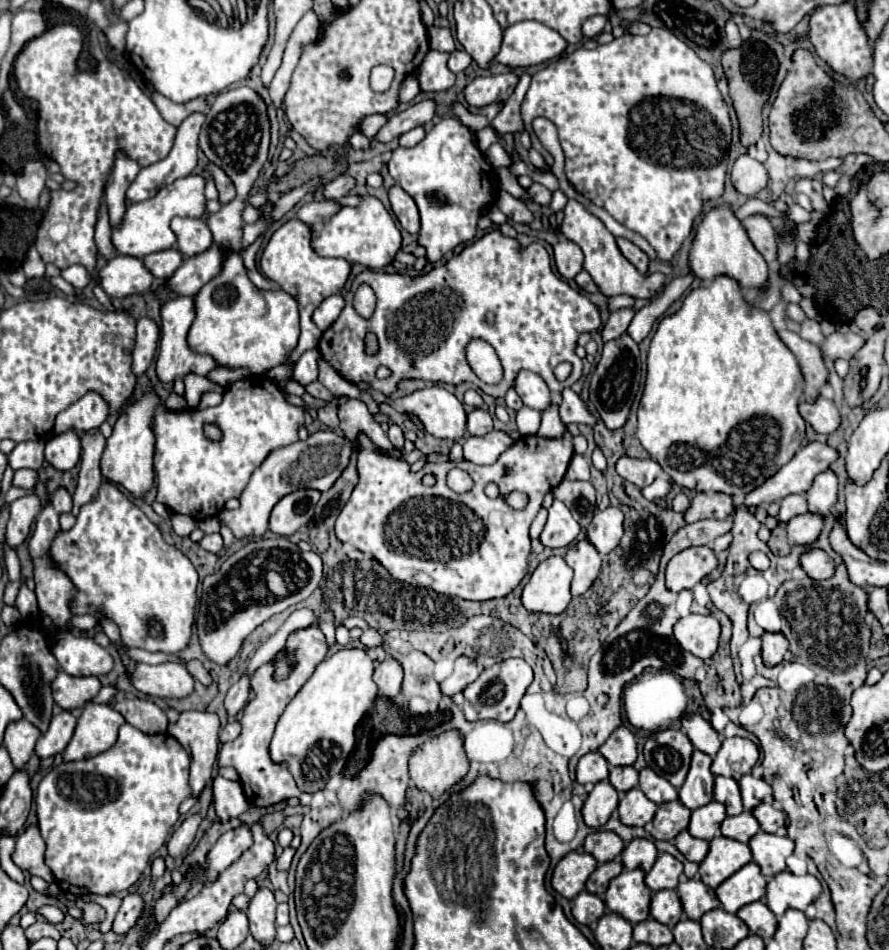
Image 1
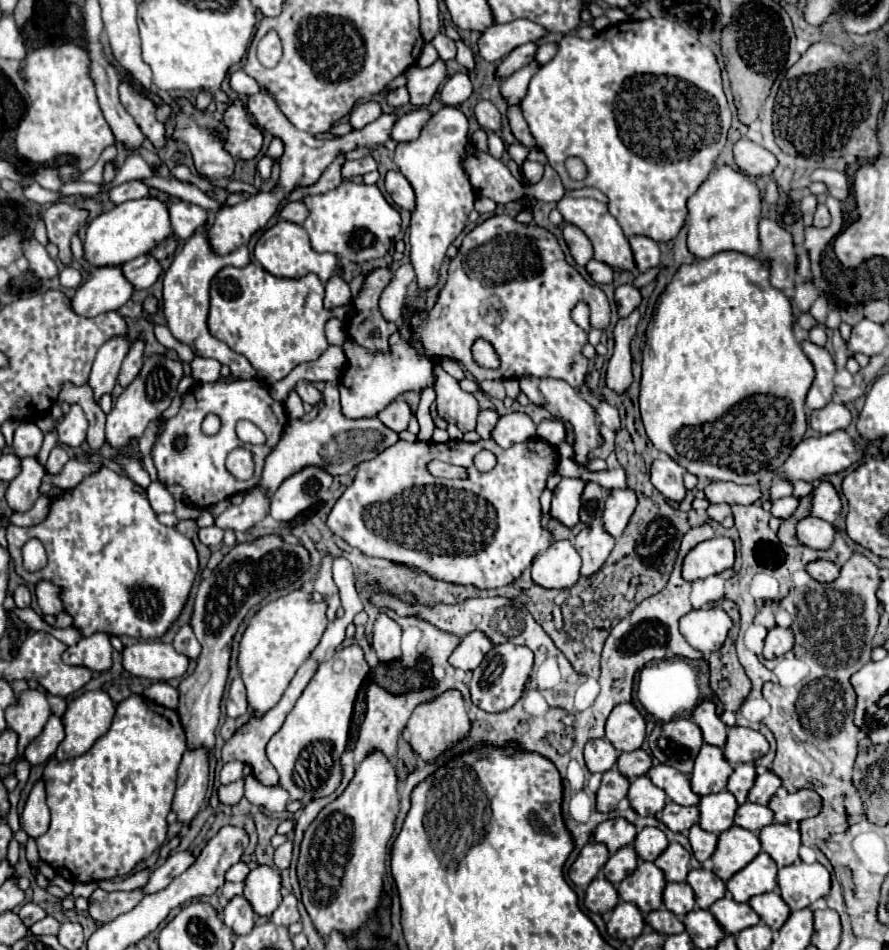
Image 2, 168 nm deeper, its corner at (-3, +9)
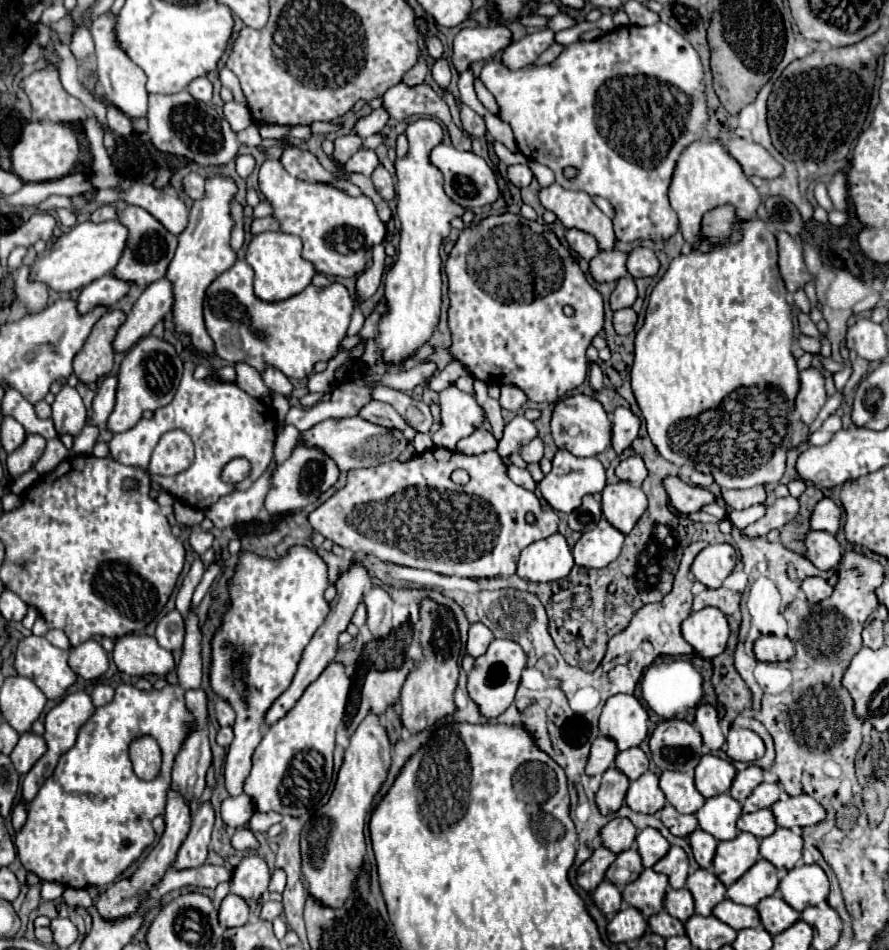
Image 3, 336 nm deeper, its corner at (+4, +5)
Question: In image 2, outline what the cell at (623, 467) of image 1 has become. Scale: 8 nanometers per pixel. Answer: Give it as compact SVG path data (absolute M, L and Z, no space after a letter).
M661 452L653 462L651 482L665 498L673 502L681 502L687 494L687 488L683 486L683 468L665 452Z

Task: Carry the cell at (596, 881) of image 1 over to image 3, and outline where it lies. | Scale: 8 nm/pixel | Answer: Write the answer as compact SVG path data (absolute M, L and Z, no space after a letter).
M628 848L620 852L612 862L612 866L606 870L606 880L610 880L618 888L624 888L632 880L636 880L640 872L642 872L642 860L634 848Z

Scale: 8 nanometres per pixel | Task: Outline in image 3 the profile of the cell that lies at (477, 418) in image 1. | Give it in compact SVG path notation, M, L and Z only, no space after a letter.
M478 428L474 434L460 440L456 450L464 454L482 454L488 450L496 450L496 446L498 446L498 440L492 436L492 432L488 432L486 428Z

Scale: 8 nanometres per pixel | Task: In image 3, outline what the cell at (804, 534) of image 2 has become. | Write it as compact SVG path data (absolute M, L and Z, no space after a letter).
M810 530L806 534L806 558L822 570L830 570L830 568L838 568L840 566L840 546L836 542L836 538L828 532L822 530Z

